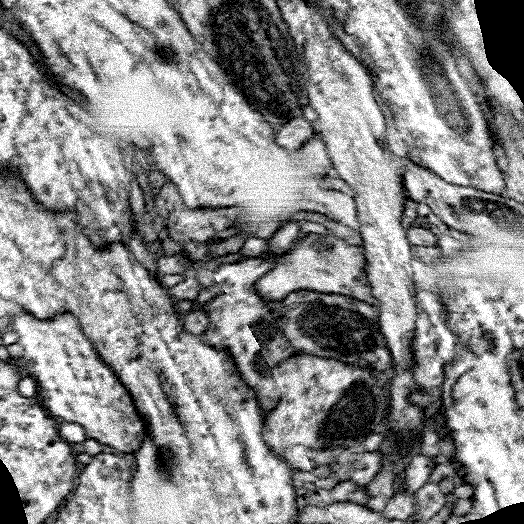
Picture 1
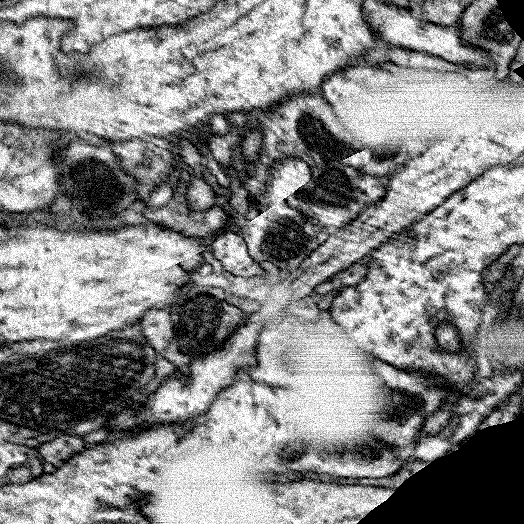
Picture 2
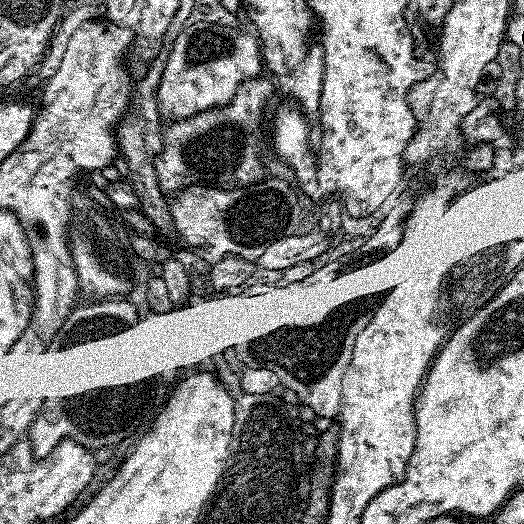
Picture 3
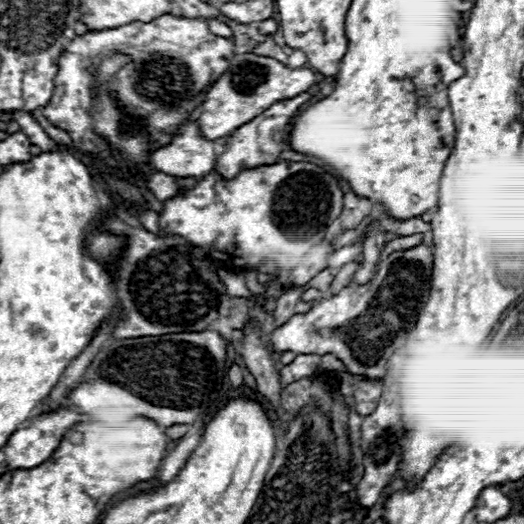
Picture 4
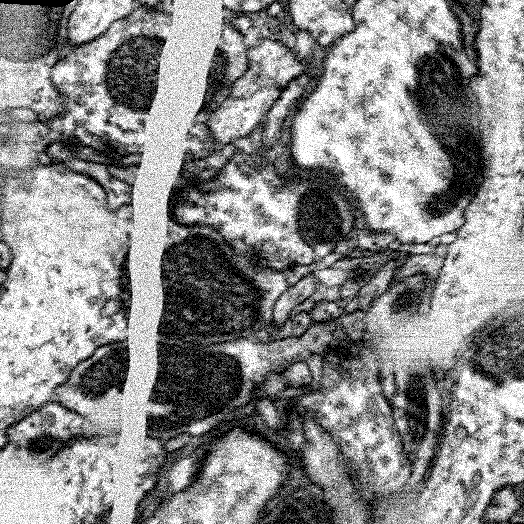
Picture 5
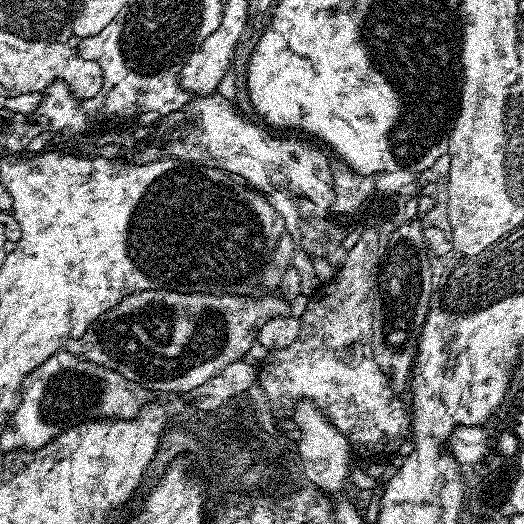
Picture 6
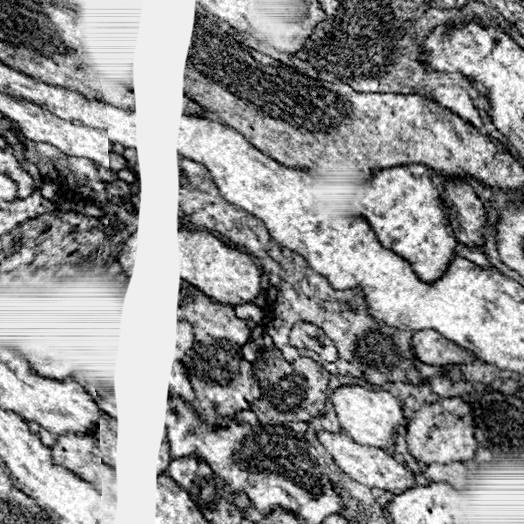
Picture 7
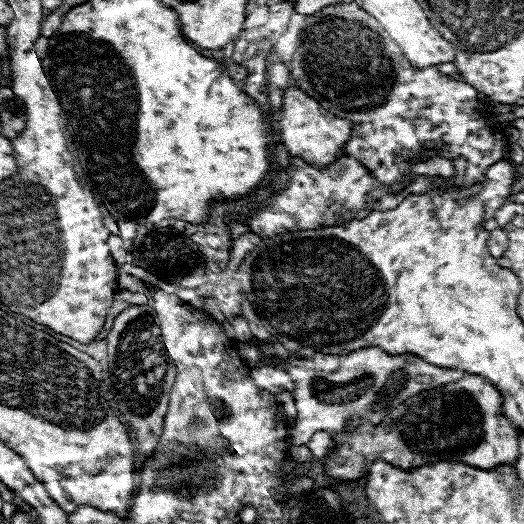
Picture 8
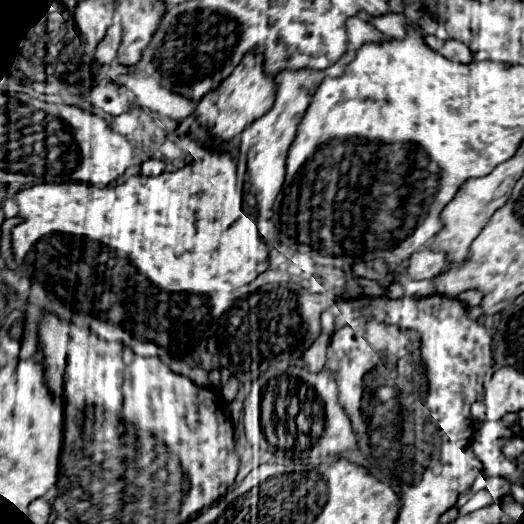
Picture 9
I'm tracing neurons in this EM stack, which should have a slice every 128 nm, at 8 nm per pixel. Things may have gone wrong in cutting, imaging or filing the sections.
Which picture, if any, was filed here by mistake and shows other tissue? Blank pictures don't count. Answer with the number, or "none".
7

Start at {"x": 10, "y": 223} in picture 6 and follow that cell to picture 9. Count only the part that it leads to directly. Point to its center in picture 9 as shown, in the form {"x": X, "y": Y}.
{"x": 458, "y": 51}

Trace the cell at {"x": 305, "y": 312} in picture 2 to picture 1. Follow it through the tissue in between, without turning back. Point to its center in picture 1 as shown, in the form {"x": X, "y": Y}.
{"x": 420, "y": 236}

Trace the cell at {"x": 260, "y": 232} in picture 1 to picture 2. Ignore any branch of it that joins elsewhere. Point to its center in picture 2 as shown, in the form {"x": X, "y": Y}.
{"x": 231, "y": 250}

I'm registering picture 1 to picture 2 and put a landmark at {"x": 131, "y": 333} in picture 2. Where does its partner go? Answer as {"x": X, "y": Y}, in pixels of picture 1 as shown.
{"x": 264, "y": 113}

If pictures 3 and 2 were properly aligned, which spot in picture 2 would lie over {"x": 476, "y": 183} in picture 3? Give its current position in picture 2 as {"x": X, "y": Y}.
{"x": 399, "y": 435}

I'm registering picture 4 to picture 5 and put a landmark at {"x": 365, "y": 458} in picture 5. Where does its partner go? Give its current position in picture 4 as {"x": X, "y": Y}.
{"x": 325, "y": 458}

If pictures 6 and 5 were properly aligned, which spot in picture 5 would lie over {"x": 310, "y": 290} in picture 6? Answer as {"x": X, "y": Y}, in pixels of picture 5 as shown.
{"x": 319, "y": 342}

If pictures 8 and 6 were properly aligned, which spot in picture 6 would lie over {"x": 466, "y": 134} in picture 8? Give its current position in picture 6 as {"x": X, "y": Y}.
{"x": 59, "y": 123}

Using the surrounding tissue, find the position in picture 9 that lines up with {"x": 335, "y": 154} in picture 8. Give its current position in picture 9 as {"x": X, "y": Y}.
{"x": 253, "y": 95}

